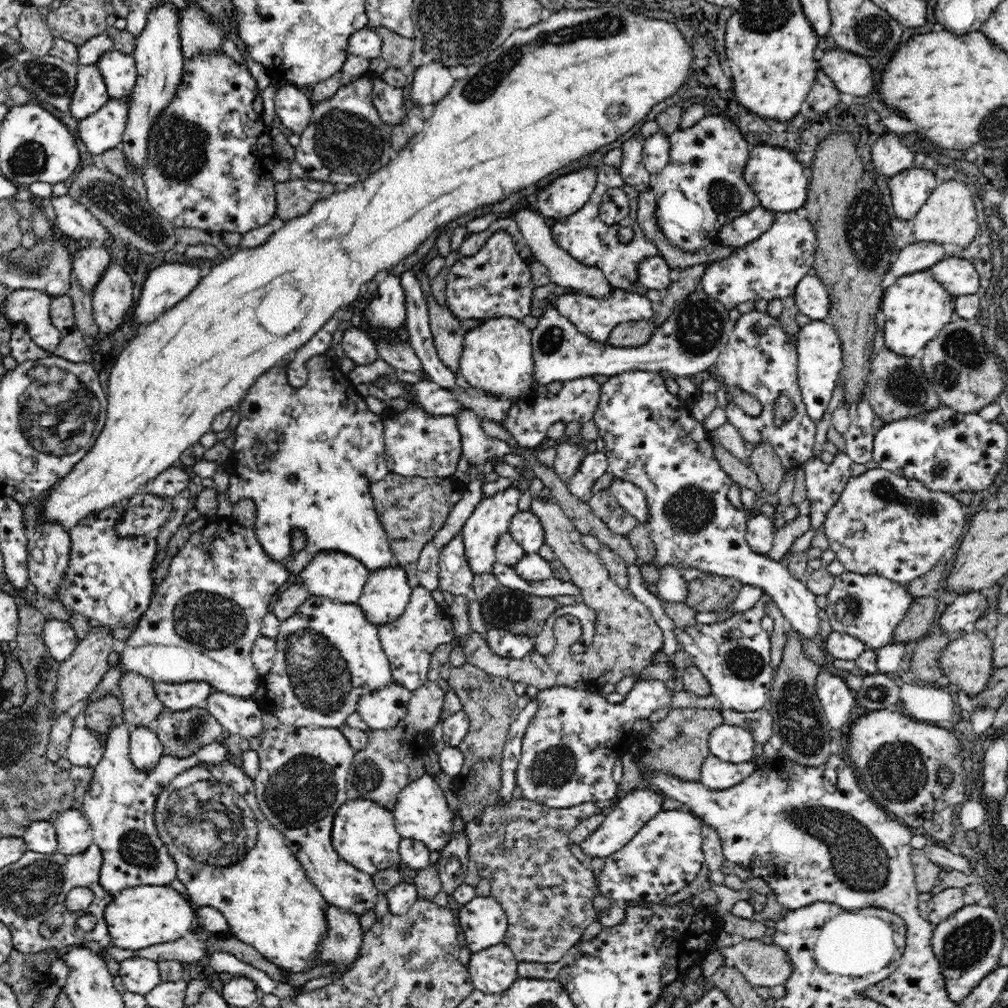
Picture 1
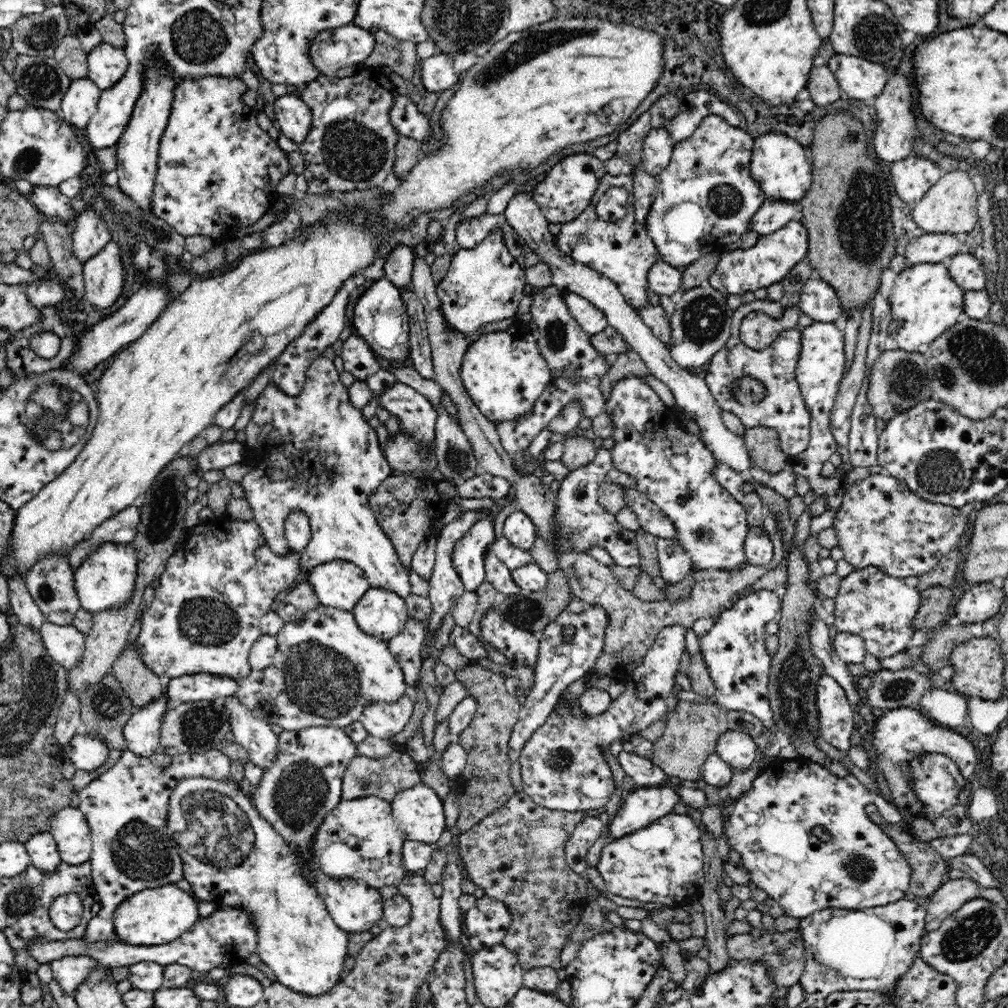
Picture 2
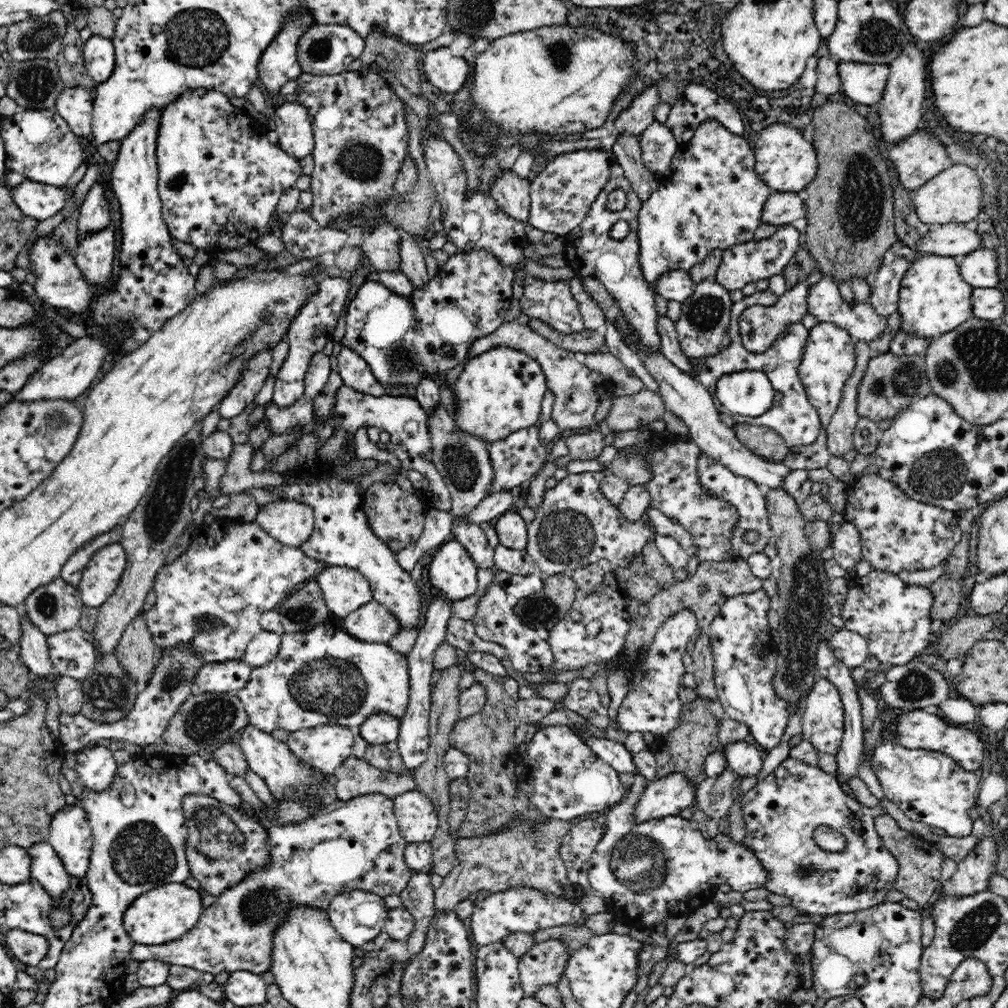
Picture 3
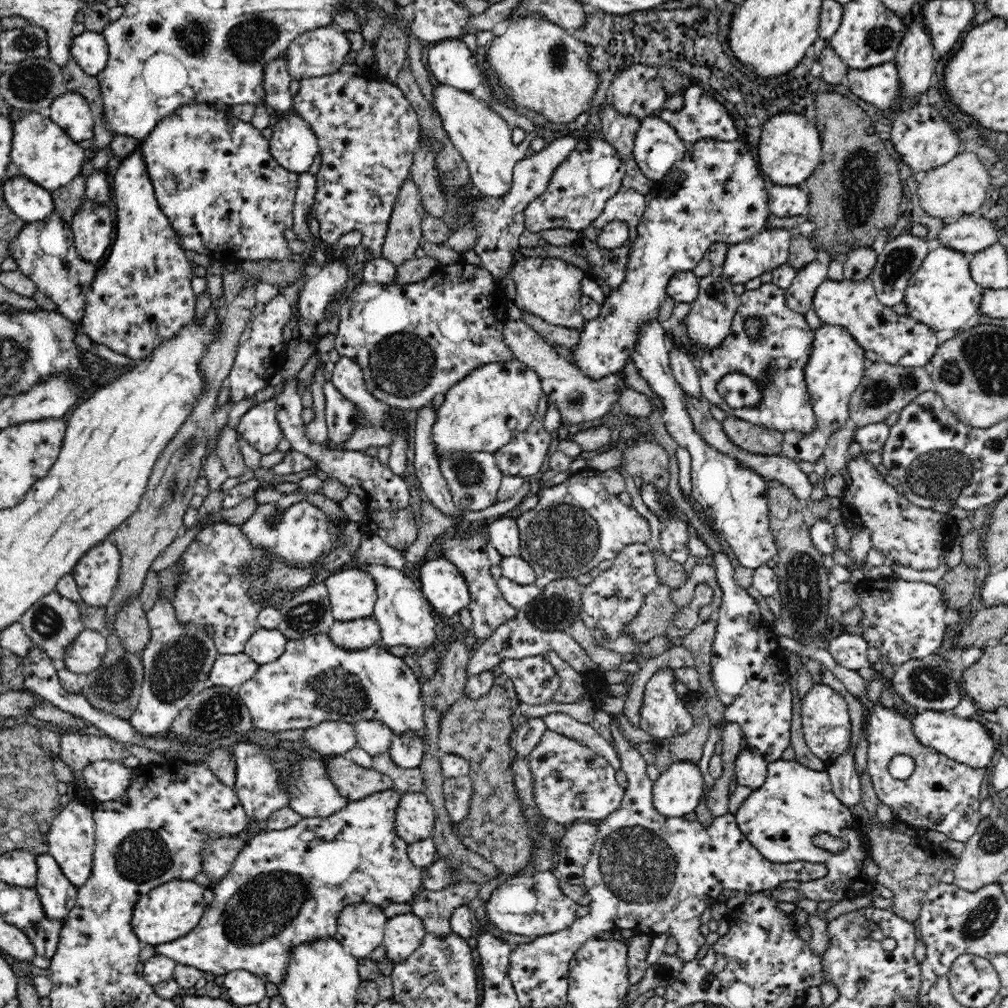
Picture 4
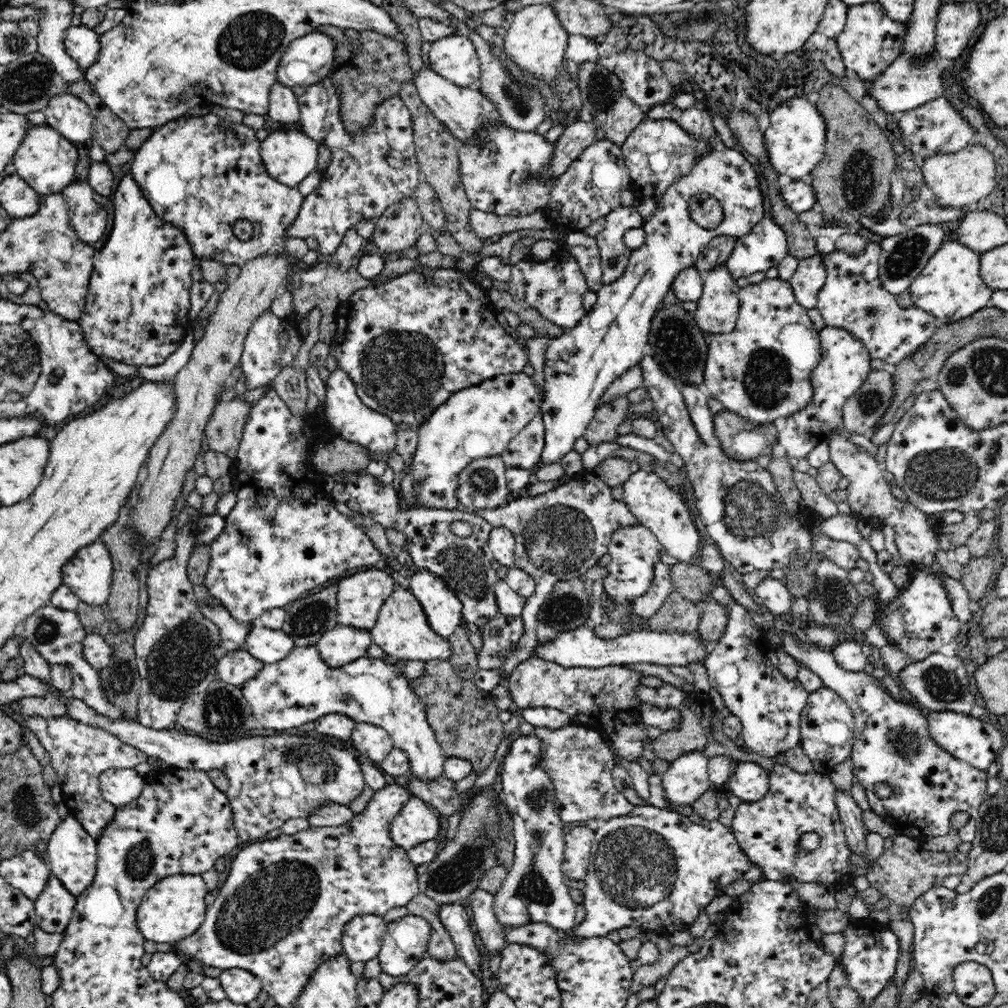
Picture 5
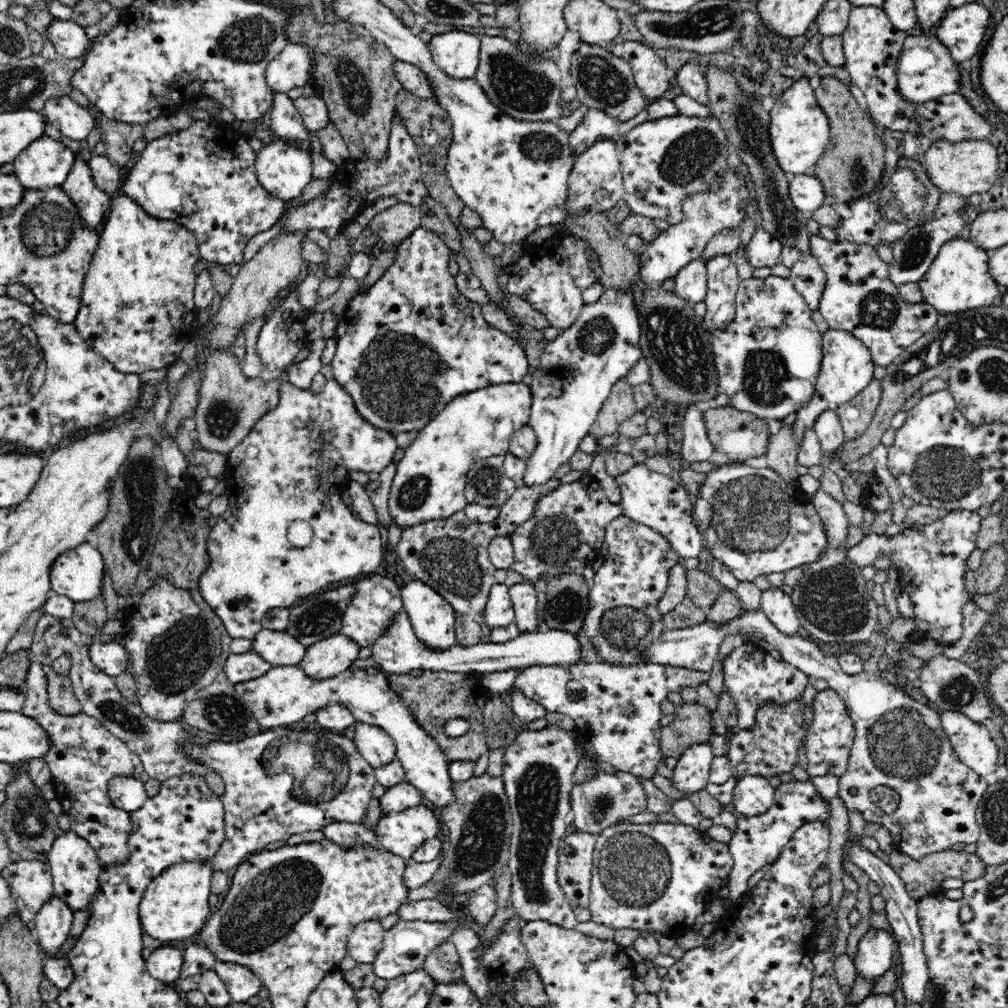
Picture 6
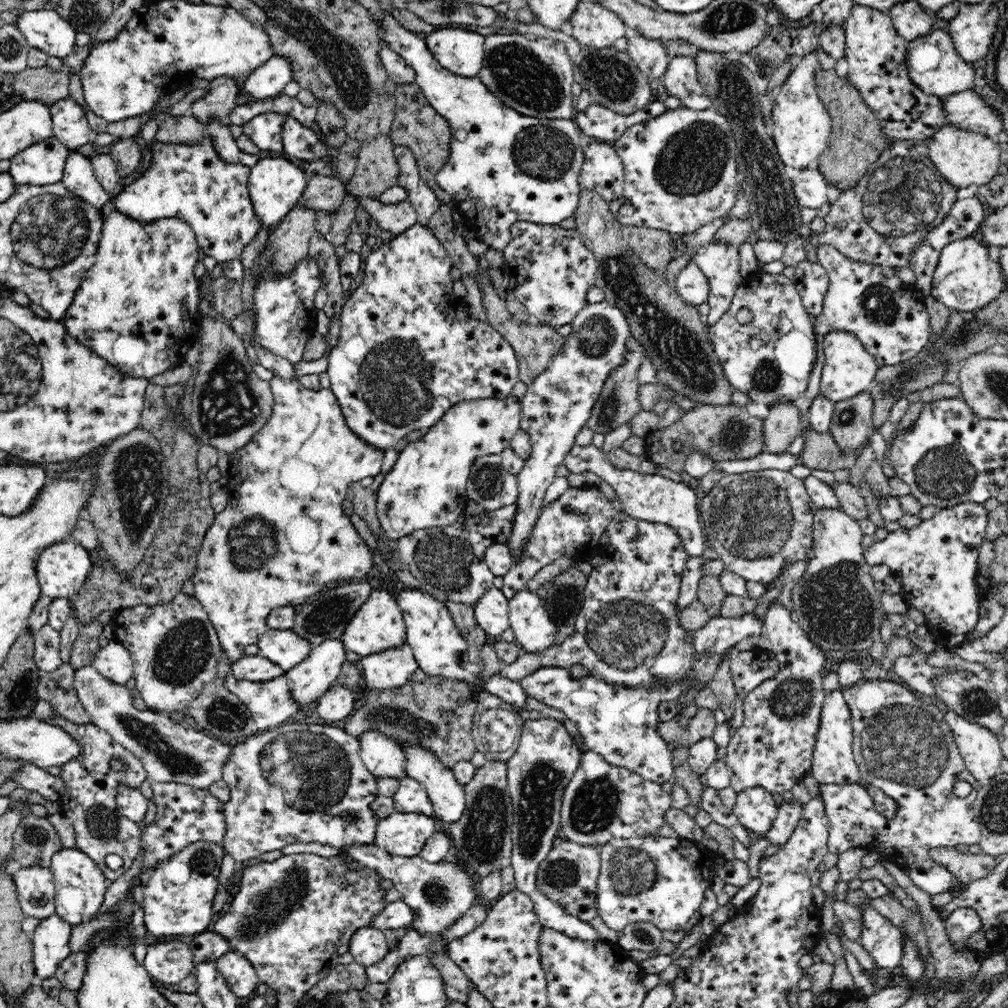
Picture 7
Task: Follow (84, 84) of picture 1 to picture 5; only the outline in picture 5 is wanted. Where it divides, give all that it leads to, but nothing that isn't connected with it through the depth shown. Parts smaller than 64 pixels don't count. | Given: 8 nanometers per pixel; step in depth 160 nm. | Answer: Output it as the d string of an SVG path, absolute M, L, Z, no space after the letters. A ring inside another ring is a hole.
M59 93L42 112L46 115L47 126L74 144L94 138L90 108L76 96Z

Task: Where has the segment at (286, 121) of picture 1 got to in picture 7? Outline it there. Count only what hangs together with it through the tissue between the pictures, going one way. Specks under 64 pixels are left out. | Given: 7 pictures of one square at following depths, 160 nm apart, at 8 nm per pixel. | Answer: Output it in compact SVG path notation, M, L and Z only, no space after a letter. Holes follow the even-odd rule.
M286 156L260 159L256 166L251 168L247 187L254 207L254 215L260 221L260 228L269 234L264 250L268 250L270 237L276 232L276 227L282 219L296 206L306 185L303 165L295 163Z

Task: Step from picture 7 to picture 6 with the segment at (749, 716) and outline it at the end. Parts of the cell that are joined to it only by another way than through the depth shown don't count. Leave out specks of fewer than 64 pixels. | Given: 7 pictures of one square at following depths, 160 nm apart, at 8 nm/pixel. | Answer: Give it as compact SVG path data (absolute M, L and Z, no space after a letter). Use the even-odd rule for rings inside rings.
M780 588L763 592L760 610L782 634L793 637L800 630L801 625L793 601ZM800 696L790 700L790 702L784 702L784 704L778 704L773 700L766 700L762 704L758 704L755 712L755 724L747 730L734 730L734 734L728 738L729 749L727 751L727 757L730 759L732 774L736 780L741 779L743 776L760 776L770 780L773 777L782 776L786 772L792 772L792 769L798 765L798 751L801 747L805 746L805 740L807 739L807 732L810 731L810 726L814 722L814 709L813 704L807 704Z

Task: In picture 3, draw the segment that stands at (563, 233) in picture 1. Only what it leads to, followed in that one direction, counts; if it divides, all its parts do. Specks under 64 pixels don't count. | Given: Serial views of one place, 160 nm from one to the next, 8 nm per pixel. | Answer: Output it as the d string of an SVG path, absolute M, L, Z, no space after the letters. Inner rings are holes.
M624 177L614 178L605 184L604 190L599 194L599 201L594 202L588 211L586 218L564 238L564 255L567 266L570 267L578 278L594 277L606 287L613 297L630 329L630 339L634 343L636 353L651 355L660 353L661 336L658 332L658 313L654 305L656 292L648 287L644 281L644 275L640 271L638 261L639 239L637 234L638 218L643 201L634 192L629 181ZM616 189L622 189L626 193L626 206L622 210L610 210L608 208L608 195ZM618 220L626 220L630 227L630 234L626 240L617 242L609 236L612 224Z

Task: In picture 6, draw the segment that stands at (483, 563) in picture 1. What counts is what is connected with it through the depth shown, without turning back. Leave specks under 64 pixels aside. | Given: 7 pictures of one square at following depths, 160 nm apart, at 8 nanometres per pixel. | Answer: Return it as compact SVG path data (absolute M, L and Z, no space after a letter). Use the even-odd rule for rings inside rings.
M413 580L401 588L401 598L403 610L408 614L414 634L429 650L446 652L446 650L458 646L455 624L459 615L446 599L442 599L442 596L430 586L418 580Z

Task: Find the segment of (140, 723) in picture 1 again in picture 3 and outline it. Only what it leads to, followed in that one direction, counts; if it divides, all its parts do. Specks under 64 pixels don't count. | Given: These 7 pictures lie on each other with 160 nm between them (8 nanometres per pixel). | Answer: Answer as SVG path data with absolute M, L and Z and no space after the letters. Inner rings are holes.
M142 611L133 622L124 629L122 639L115 649L116 657L128 674L138 684L138 690L144 689L154 672L158 649L154 637L148 630L146 613Z

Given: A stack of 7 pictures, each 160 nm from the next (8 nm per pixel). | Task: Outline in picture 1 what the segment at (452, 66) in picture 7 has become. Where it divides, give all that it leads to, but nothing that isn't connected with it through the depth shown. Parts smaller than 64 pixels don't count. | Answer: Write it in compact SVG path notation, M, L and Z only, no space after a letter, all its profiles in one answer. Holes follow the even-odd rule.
M425 61L417 67L411 85L412 99L420 107L438 101L447 95L455 79L449 67L438 61Z

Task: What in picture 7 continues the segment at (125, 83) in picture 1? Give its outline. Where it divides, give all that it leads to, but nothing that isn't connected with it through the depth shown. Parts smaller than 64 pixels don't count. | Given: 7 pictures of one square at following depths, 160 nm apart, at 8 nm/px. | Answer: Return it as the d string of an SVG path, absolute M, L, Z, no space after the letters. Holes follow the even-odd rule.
M54 10L22 11L14 25L25 36L30 48L63 59L74 48L76 30Z

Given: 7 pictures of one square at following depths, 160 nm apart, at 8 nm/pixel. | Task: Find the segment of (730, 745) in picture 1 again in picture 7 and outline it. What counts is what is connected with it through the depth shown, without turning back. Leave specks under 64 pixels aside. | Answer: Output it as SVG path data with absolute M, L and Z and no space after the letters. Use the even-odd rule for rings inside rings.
M752 787L737 793L733 813L750 834L764 836L777 819L778 807L766 789Z

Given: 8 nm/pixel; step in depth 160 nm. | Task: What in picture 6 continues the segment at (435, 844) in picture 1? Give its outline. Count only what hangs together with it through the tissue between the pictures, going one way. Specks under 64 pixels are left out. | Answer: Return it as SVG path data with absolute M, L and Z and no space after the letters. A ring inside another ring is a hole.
M426 804L382 814L373 827L378 842L392 855L407 860L426 840L438 836L437 811Z

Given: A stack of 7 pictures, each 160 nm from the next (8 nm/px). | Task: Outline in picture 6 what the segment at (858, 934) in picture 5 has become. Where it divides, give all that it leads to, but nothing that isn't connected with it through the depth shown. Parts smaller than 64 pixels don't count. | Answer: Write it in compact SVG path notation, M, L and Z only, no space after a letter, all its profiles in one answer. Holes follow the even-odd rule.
M871 926L858 943L853 963L862 976L876 980L894 966L894 952L896 941L893 933Z

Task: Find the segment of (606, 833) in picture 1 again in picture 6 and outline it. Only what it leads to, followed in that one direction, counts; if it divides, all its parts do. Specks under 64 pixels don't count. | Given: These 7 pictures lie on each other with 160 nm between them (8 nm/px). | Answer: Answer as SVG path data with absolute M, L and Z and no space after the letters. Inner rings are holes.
M696 743L679 756L674 771L673 784L682 792L702 790L709 783L711 762L714 758L710 743Z

